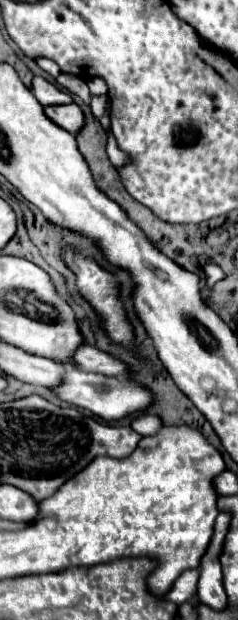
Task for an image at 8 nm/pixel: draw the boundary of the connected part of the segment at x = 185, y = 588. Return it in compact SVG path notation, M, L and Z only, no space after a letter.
M186 570L174 584L174 588L166 594L166 598L174 604L182 604L186 600L190 600L196 592L196 584L198 584L198 570Z

